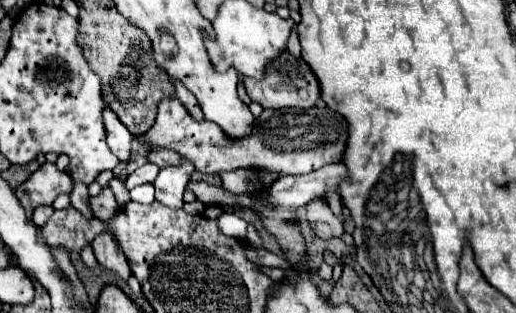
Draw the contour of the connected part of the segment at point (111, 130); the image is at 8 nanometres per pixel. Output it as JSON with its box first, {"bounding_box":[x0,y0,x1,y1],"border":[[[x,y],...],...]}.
{"bounding_box":[104,109,134,163],"border":[[[110,109],[104,111],[104,125],[106,125],[108,147],[118,155],[120,161],[126,163],[130,157],[130,145],[134,141],[134,135],[120,123],[120,119]]]}

